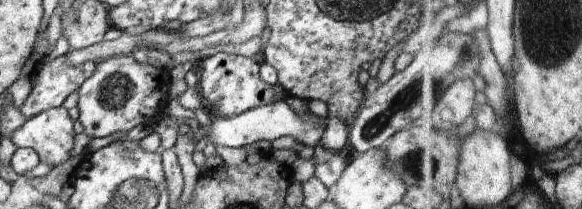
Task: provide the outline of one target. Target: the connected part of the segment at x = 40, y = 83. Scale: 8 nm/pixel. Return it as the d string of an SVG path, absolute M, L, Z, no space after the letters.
M60 59L39 62L30 77L31 91L19 107L25 119L52 107L59 107L81 84L93 75L96 62L67 65Z

